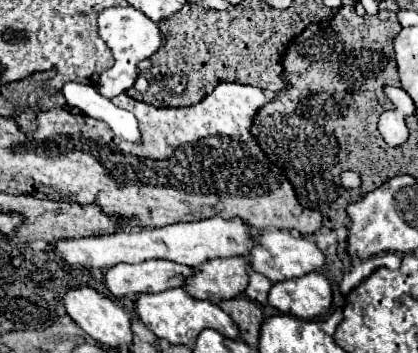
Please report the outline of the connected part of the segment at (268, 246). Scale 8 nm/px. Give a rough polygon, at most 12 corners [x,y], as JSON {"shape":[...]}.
{"shape":[[280,229],[260,231],[248,255],[272,283],[318,271],[314,241]]}

